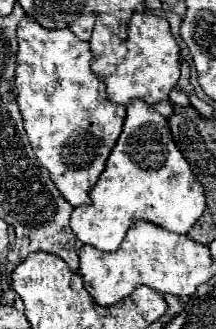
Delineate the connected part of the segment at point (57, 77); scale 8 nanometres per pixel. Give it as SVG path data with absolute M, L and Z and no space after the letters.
M26 17L18 23L16 31L18 39L18 53L16 53L16 103L20 107L20 115L24 119L24 129L28 133L28 141L36 151L42 167L48 171L50 179L62 193L62 197L72 205L88 205L90 191L96 185L100 173L104 171L106 159L116 145L116 139L122 133L126 107L116 105L106 97L104 83L92 73L90 61L90 45L80 41L70 29L56 29L48 31L34 19Z

